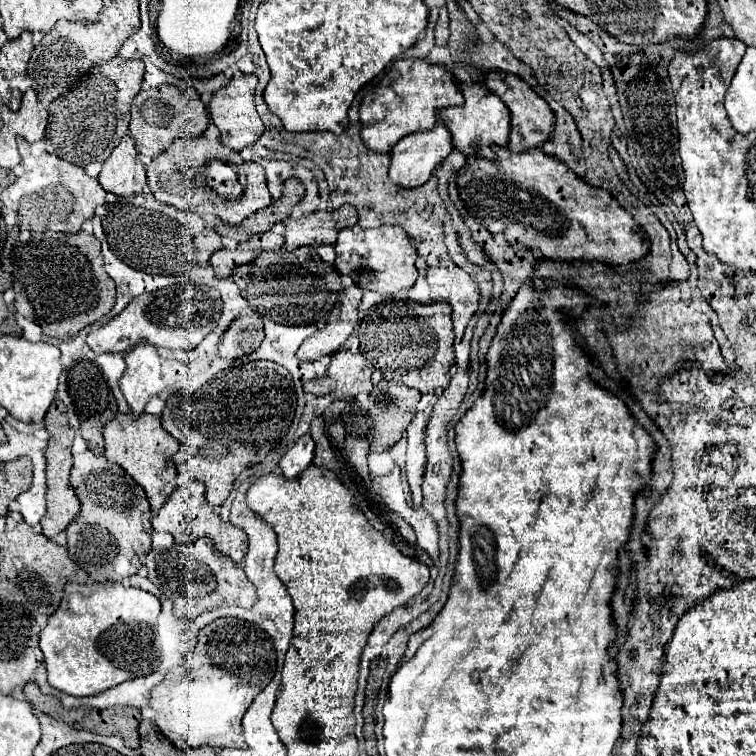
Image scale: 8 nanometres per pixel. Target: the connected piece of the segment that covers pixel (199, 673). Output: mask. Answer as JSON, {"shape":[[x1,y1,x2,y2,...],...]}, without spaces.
{"shape":[[216,619,206,625,198,635,196,649,180,663,180,667,172,669,160,685,152,689,150,705,162,705,156,713,158,729,180,749,192,749,200,745,210,747,246,747,242,737,242,717,248,711,254,697,270,683,276,673,276,649,274,641,270,641,270,633,266,629,258,629,258,625,248,625,242,619]]}

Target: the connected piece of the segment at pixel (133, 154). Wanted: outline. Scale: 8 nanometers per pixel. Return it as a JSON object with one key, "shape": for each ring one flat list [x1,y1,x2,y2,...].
{"shape":[[126,135,106,159,98,181,104,191,120,197,142,193,146,185,146,171,138,159,138,151,134,149,134,139,130,135]]}

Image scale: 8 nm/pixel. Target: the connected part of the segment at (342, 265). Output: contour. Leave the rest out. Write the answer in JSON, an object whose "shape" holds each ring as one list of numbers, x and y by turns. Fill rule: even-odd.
{"shape":[[380,225,376,229,342,229,336,241,336,261,338,273,346,273,362,289,378,291,384,295,394,295,402,289,410,289,416,283,418,251,402,227]]}

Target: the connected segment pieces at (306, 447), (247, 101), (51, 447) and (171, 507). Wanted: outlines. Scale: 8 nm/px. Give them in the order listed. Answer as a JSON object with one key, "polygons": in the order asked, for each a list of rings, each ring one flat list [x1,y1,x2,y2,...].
{"polygons":[[[304,435,288,449,288,453,280,461,284,477,288,479,298,477,304,469,310,467,312,457,314,457,314,441,310,435]],[[254,75,236,77,226,87,216,91,210,105,208,105,208,113,210,113,214,125,220,131,220,141,224,145,228,145,230,149,234,149,234,151,242,151,244,147,254,145,260,139,260,135,264,133,262,119,258,117,256,107,254,107,254,89,256,89,256,85,258,85,258,79]],[[54,401,52,407,48,409,46,417,44,417,44,427,50,435,48,439,48,449,46,449,46,475,48,475,48,493,46,493,46,503,48,503,48,511,42,517,42,533,50,539,54,539,60,531,64,531,76,517,80,511,80,501,76,499,76,493,70,485,70,469,72,469,72,439,74,439,74,429,68,425,68,413,66,413,66,405,62,407,54,407,54,405,62,405,62,401]],[[186,475,178,477,178,487,172,491,170,499,162,505,162,509,152,517,152,527,154,531,170,533,178,543,194,543,200,537,210,537,216,549,226,553,236,563,242,563,248,549,248,535,232,523,222,521,204,497,204,483]]]}

